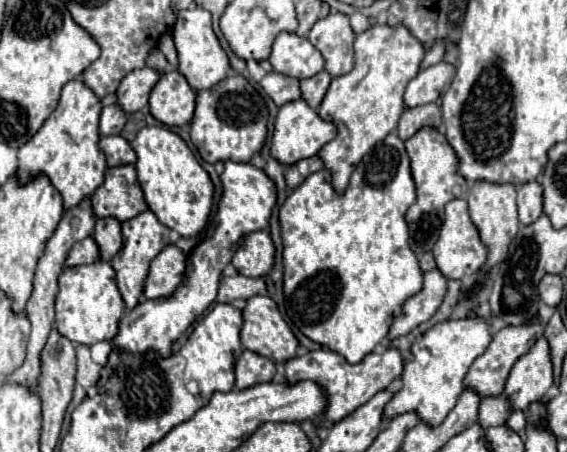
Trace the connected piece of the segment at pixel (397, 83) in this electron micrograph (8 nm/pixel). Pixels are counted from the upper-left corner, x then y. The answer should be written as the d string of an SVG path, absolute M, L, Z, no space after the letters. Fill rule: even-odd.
M372 26L366 32L358 34L354 40L354 68L338 78L332 78L330 88L318 108L318 116L326 122L338 126L338 134L332 142L322 146L318 156L324 162L324 168L332 176L334 190L342 196L354 166L368 154L386 134L394 132L398 118L404 112L404 90L418 74L418 66L424 58L422 44L404 28L404 26Z

